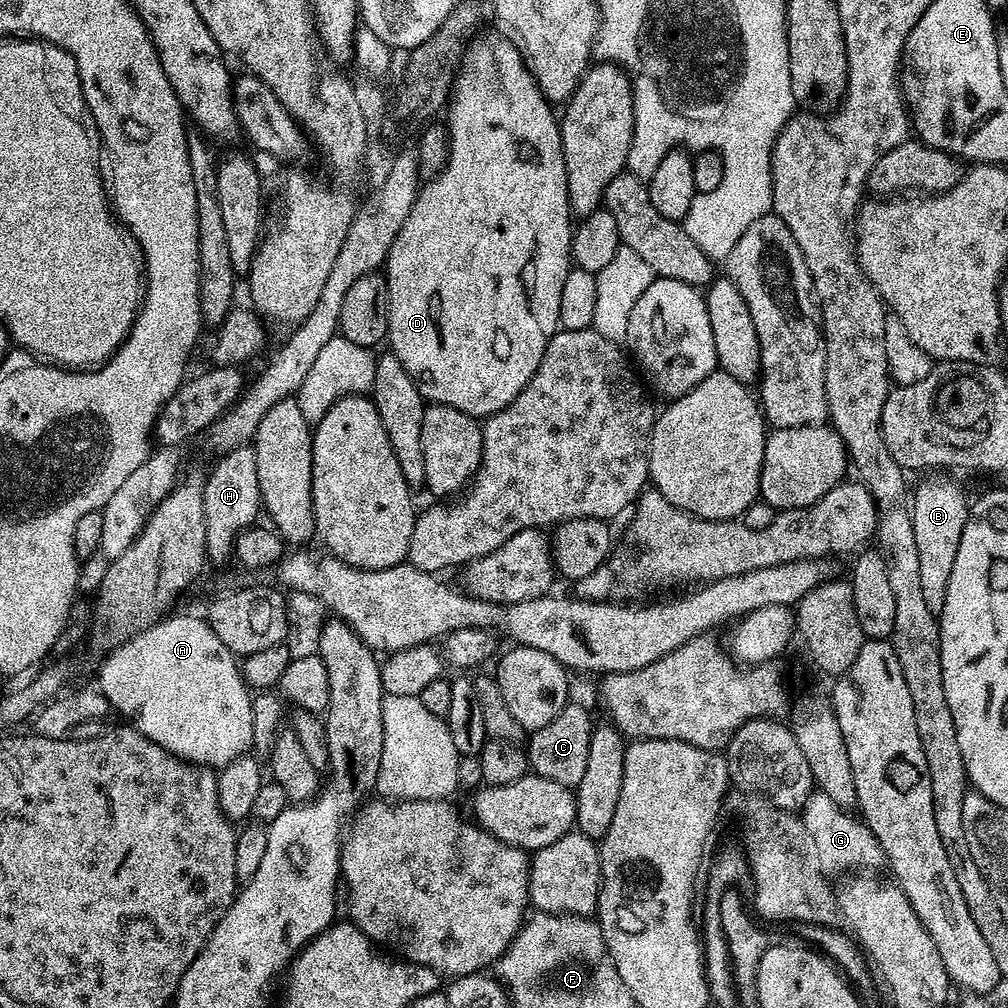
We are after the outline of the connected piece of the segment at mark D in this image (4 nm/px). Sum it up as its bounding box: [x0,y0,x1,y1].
[386,36,574,418]

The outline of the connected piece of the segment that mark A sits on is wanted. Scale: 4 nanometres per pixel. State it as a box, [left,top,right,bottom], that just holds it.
[98,615,252,770]

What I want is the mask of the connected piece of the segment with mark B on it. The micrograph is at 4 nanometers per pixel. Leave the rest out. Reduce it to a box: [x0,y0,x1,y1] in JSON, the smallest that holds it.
[910,480,970,614]

